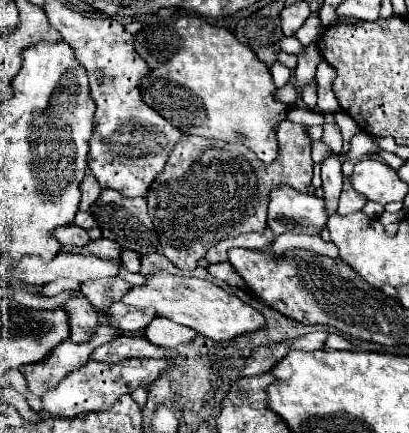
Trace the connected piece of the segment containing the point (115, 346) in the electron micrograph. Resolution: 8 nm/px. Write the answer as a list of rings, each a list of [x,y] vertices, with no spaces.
[[[119,335],[117,339],[105,343],[103,347],[97,347],[91,353],[91,359],[95,361],[107,361],[107,363],[119,363],[123,359],[131,359],[131,357],[171,357],[173,353],[161,347],[151,345],[147,339],[139,339],[139,337],[129,337],[129,335]]]

